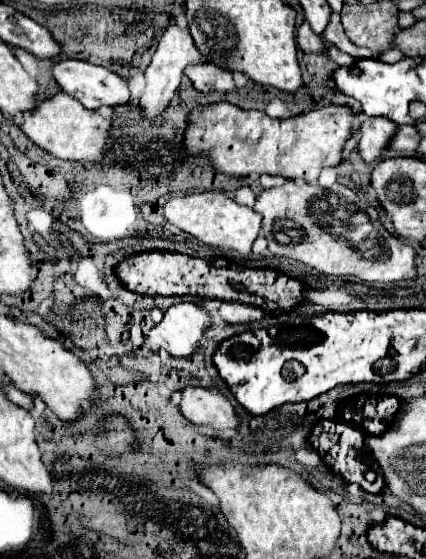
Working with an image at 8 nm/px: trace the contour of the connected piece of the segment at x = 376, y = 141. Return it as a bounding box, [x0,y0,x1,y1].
[358,118,398,164]

